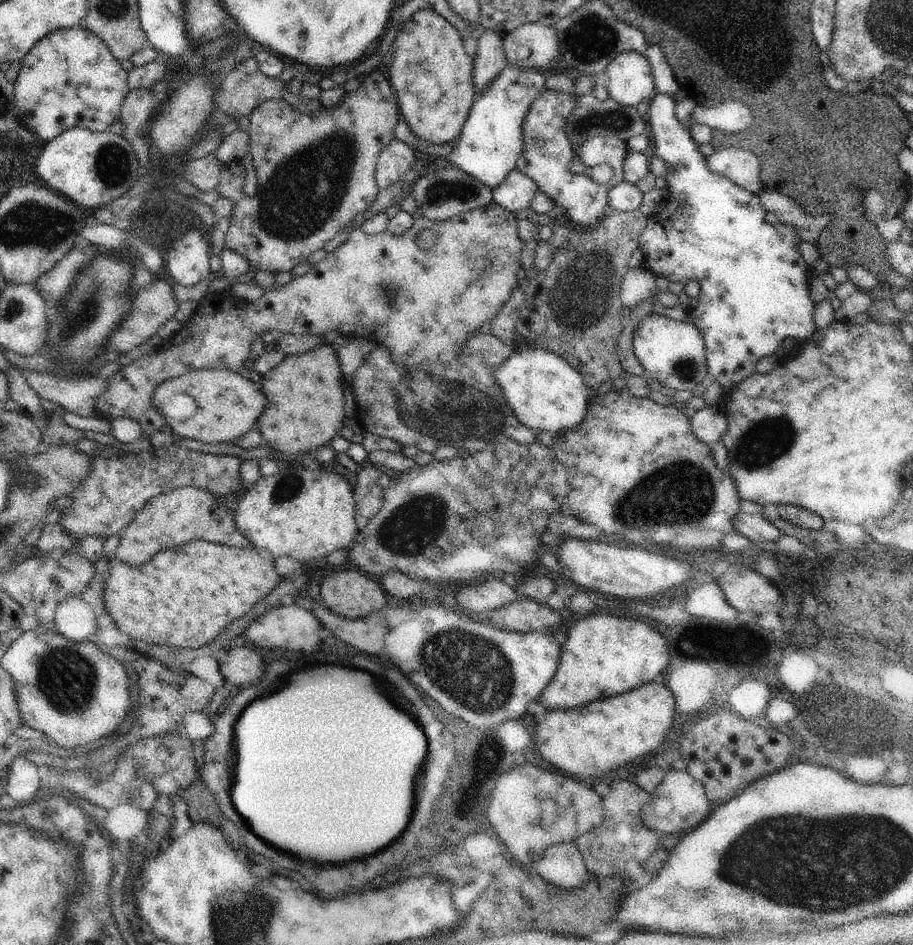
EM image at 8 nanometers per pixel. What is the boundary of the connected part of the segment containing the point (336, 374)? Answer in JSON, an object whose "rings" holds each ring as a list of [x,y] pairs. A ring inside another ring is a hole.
{"rings":[[[322,344],[306,354],[288,356],[284,364],[280,362],[272,372],[264,374],[260,380],[260,390],[268,404],[256,421],[255,428],[261,432],[264,442],[284,454],[302,454],[322,449],[324,444],[338,435],[343,427],[345,399],[344,376],[340,366],[339,352],[330,344]],[[282,376],[288,376],[286,386],[278,386]],[[288,390],[288,392],[278,392]]]}

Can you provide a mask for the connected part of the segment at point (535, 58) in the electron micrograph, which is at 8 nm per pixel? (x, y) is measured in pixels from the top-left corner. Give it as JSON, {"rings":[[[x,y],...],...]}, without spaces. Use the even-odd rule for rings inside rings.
{"rings":[[[540,23],[527,24],[518,27],[511,33],[507,33],[503,37],[503,49],[505,59],[510,67],[516,67],[520,70],[540,70],[548,68],[550,62],[556,58],[558,54],[559,36],[554,27],[547,27]]]}

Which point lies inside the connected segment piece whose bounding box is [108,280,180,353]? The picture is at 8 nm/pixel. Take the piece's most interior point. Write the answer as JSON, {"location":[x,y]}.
{"location":[154,307]}

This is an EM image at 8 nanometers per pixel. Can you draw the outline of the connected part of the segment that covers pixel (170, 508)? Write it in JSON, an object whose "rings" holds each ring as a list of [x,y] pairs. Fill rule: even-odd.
{"rings":[[[196,487],[177,488],[167,493],[159,494],[151,498],[140,510],[139,514],[130,521],[130,524],[121,532],[121,541],[117,549],[112,554],[115,563],[123,562],[128,564],[144,564],[150,560],[150,556],[154,556],[156,552],[168,548],[174,548],[178,544],[184,544],[188,540],[210,540],[210,542],[218,542],[218,544],[226,544],[226,546],[254,546],[248,540],[244,540],[245,536],[240,534],[239,527],[236,526],[233,511],[227,508],[226,503],[218,502],[218,497],[210,491],[197,489]]]}

